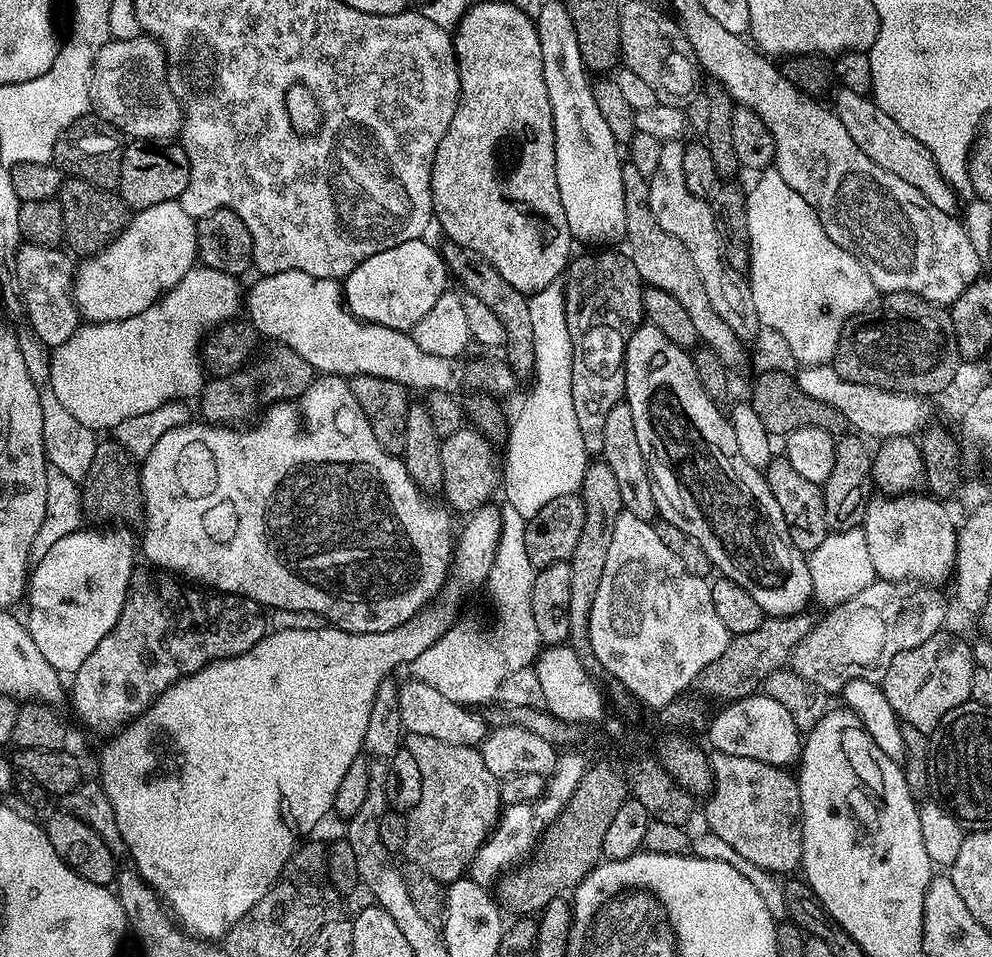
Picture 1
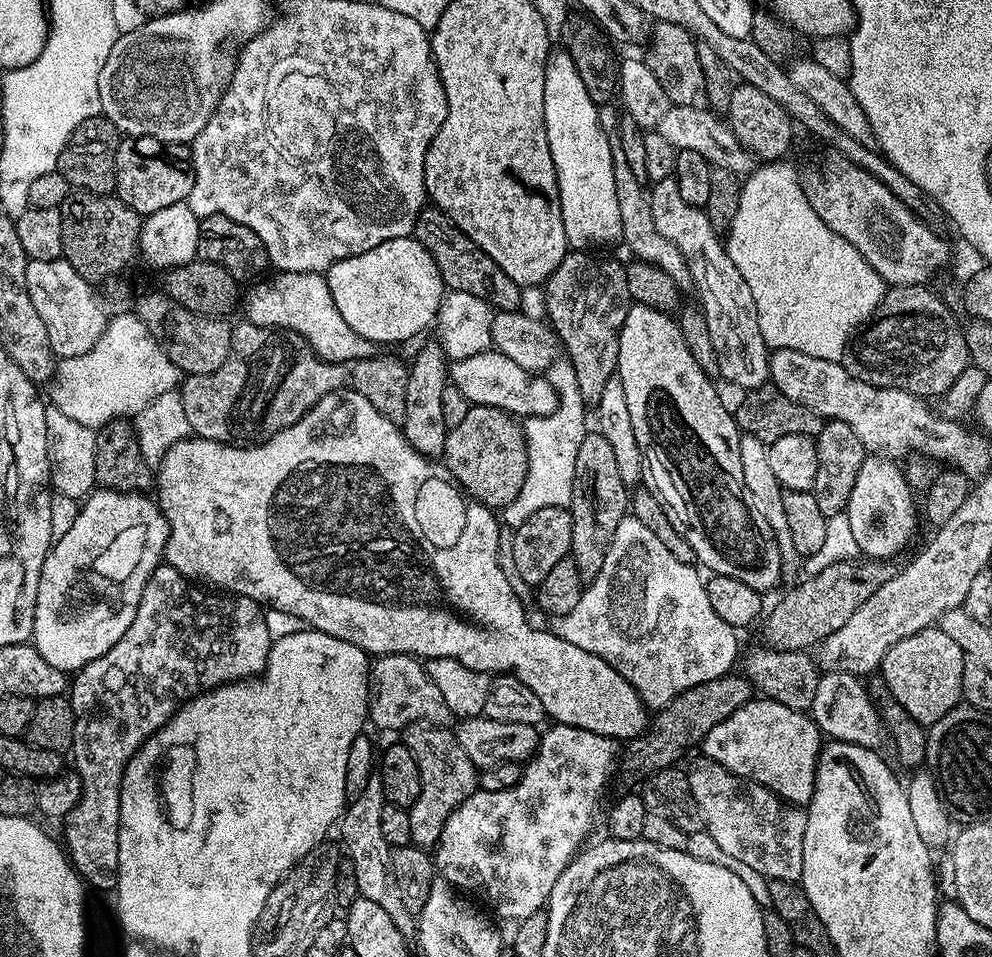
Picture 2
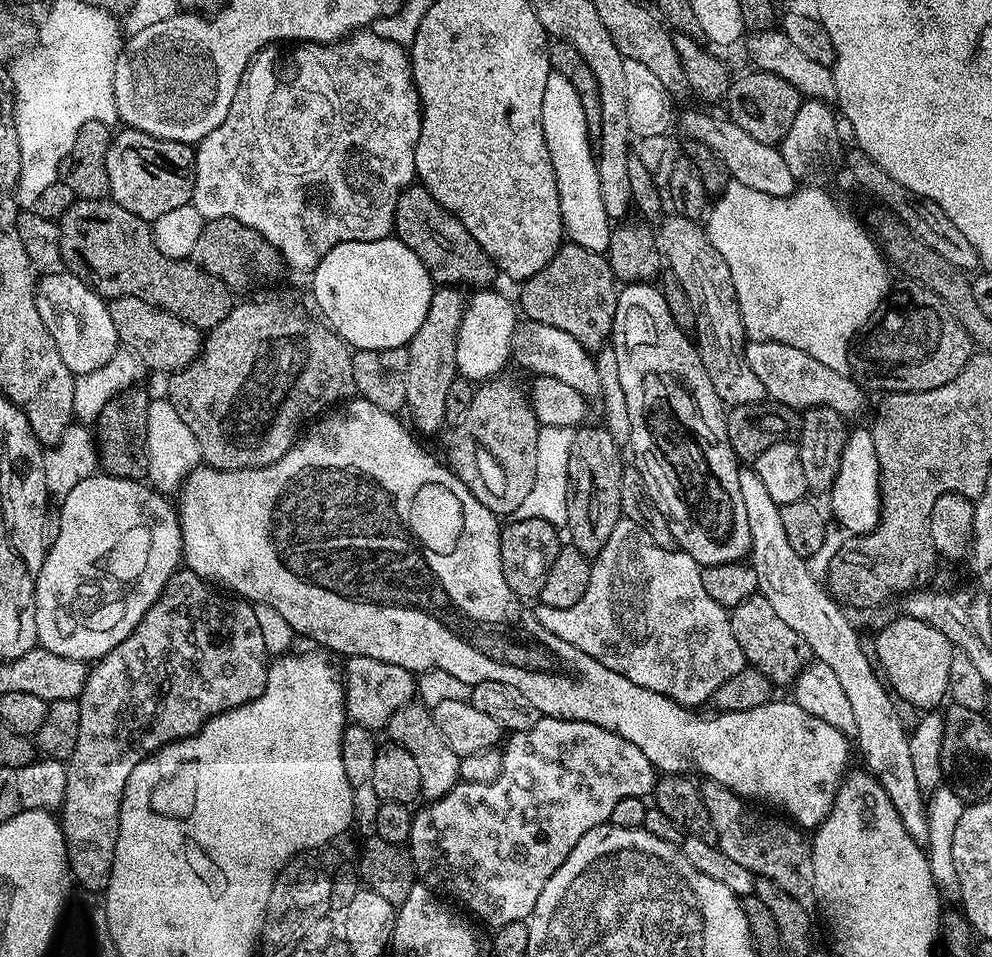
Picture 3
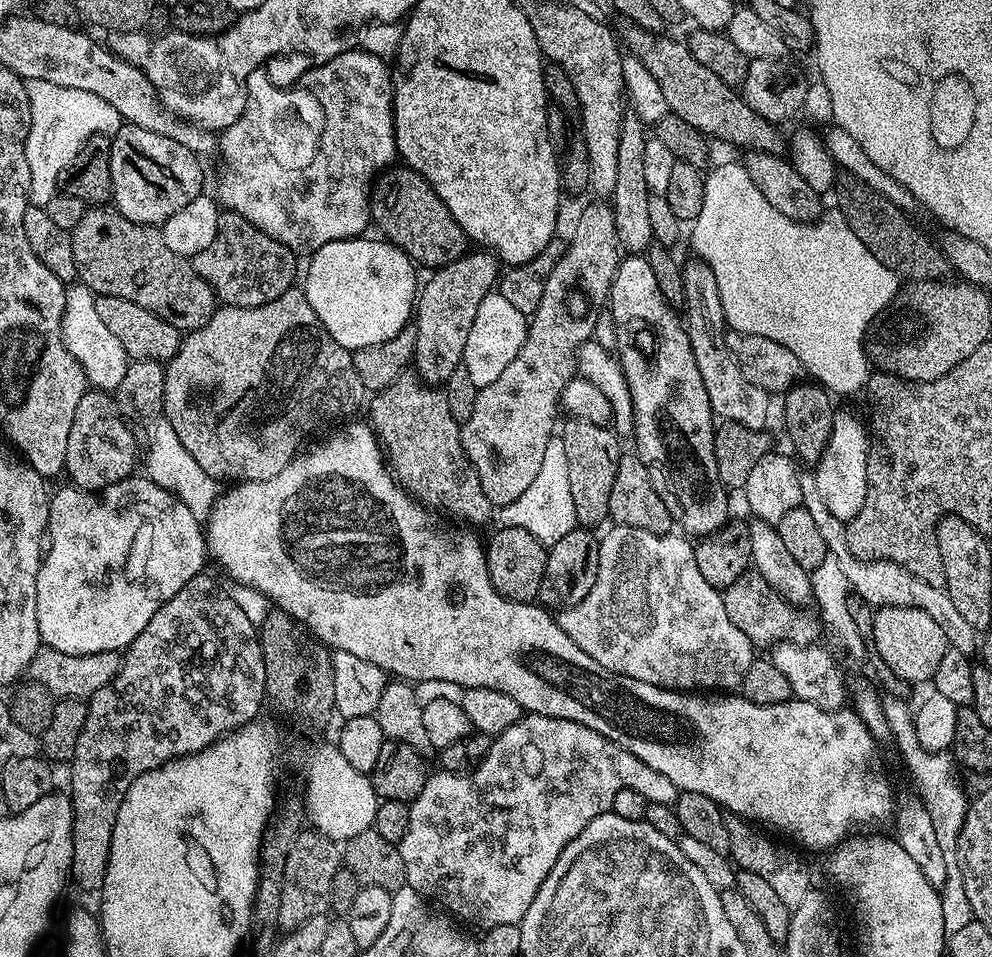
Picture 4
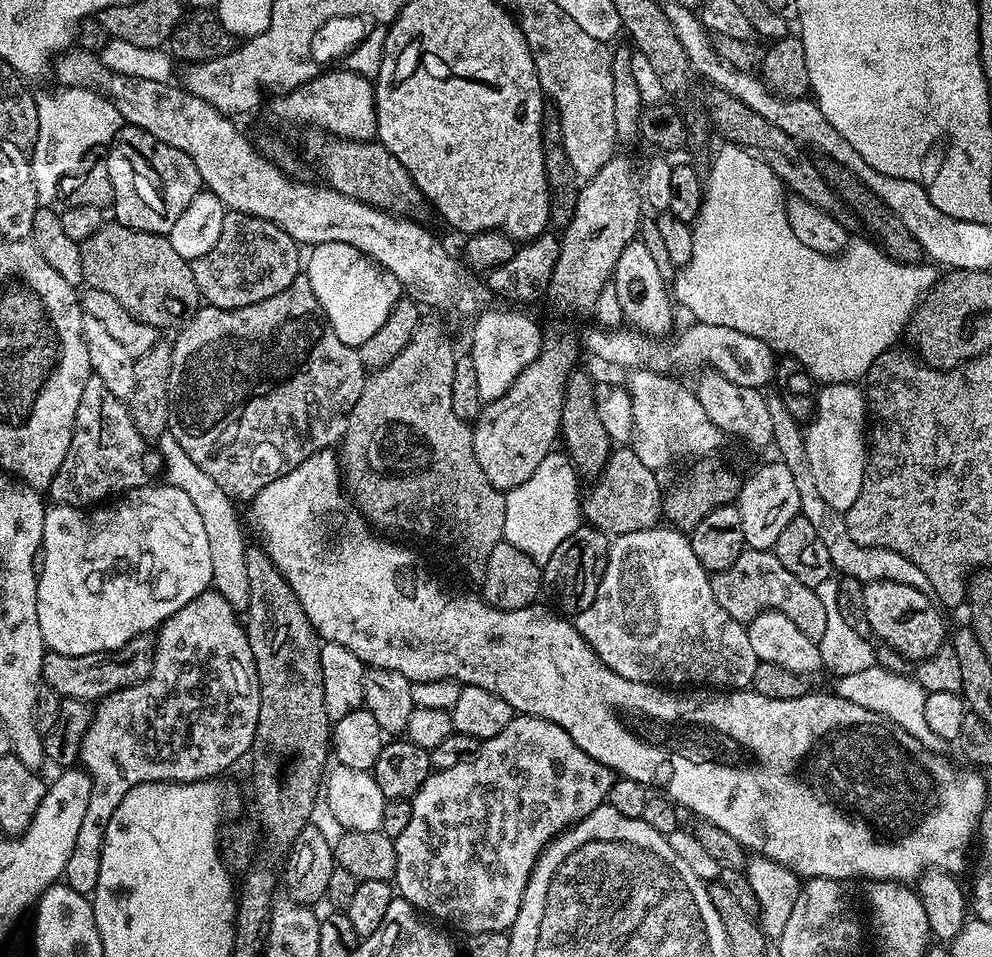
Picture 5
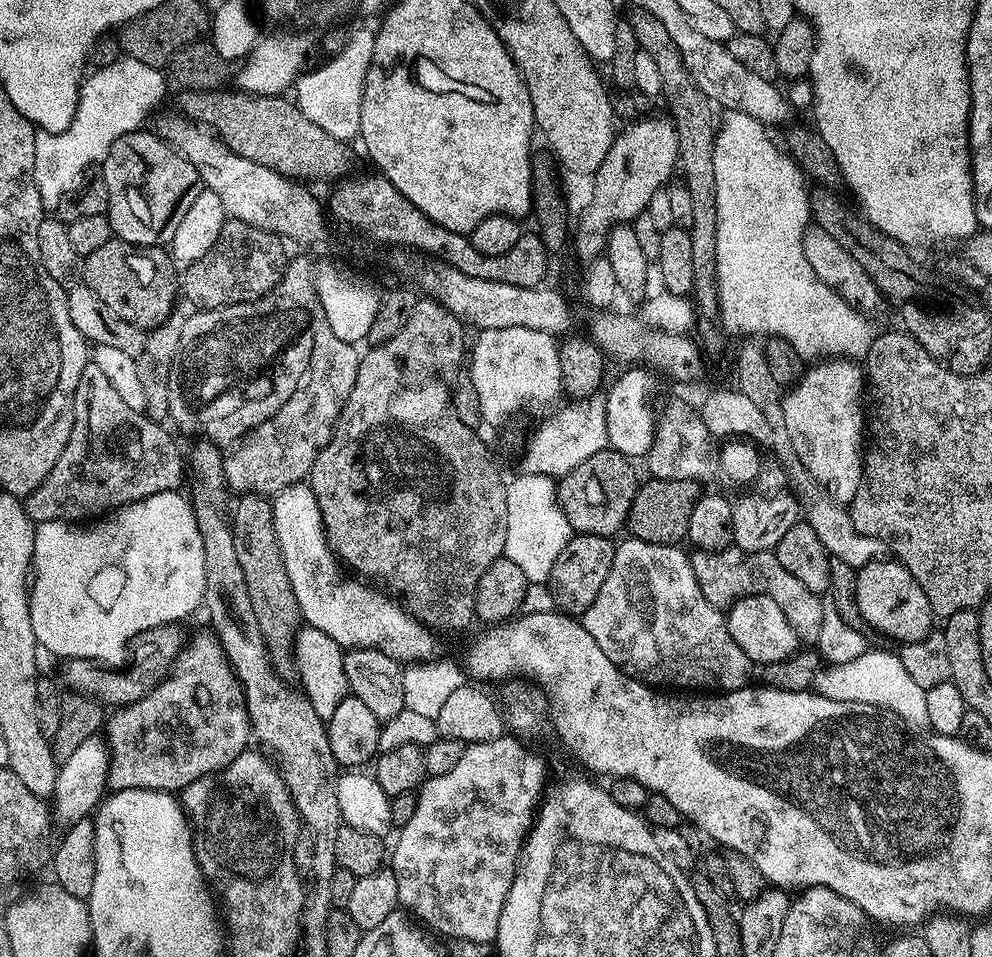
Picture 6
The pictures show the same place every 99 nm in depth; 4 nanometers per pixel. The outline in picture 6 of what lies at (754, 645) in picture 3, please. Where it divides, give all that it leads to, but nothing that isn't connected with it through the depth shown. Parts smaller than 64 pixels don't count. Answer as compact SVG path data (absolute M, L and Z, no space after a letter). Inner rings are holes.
M729 546L720 552L693 551L690 559L694 578L698 578L702 594L706 594L714 607L727 609L744 596L774 598L774 602L782 606L782 614L786 614L786 622L790 622L797 641L804 643L805 640L808 646L817 643L822 631L824 600L817 593L806 590L806 586L802 586L794 574L787 572L782 562L778 562L775 551L743 552L740 548Z

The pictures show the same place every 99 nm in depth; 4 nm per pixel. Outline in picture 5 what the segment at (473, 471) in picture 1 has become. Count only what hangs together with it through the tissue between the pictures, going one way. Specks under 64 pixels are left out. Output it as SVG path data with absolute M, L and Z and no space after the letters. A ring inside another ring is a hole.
M623 154L612 157L594 178L590 178L579 189L577 206L574 208L573 218L562 230L559 237L560 253L556 265L552 268L548 278L547 295L564 312L591 313L594 302L598 302L598 294L602 294L602 286L612 279L614 266L618 266L618 254L626 250L631 240L637 239L642 219L642 201L638 187L638 172L632 169L632 164ZM552 336L543 341L540 353L514 378L510 390L497 400L489 400L480 409L480 416L471 425L472 445L482 466L482 474L490 478L495 488L507 490L522 486L542 460L554 450L562 418L564 387L569 374L577 367L581 349L568 336Z

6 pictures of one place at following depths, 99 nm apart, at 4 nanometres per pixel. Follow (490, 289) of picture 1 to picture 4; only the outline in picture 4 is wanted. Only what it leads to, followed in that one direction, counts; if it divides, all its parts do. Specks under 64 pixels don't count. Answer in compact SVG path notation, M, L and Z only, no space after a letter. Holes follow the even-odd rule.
M393 166L385 169L372 185L371 223L380 227L379 235L401 248L417 265L435 270L462 258L470 241L462 226L446 210L438 194L413 168Z

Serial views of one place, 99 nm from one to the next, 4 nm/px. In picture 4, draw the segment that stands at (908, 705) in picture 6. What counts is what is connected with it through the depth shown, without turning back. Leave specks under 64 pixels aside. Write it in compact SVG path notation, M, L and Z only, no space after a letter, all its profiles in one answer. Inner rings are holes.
M885 699L883 701L884 713L891 739L896 739L912 776L916 779L915 791L923 800L926 810L930 814L930 822L934 826L934 835L938 838L938 846L942 846L942 858L946 860L946 882L939 889L942 902L942 926L945 933L951 934L962 930L974 923L970 898L966 898L966 890L962 886L962 870L958 866L956 857L956 843L958 834L962 830L962 822L968 813L969 797L964 797L964 784L960 781L961 769L956 763L951 751L927 752L918 742L918 732L914 712L903 699Z

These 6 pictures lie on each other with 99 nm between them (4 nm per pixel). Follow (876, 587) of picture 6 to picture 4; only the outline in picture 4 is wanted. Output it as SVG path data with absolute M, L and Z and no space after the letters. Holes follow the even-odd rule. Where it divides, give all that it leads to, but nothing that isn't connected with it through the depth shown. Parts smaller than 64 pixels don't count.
M906 606L877 608L873 614L873 636L871 647L881 656L898 676L911 686L931 681L938 662L950 647L946 634L942 634L938 622L926 614L926 610Z

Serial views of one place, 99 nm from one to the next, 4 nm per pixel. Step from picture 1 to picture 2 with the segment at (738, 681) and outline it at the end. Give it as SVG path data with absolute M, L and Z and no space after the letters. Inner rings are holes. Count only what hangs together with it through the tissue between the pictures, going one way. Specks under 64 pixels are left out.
M871 558L835 561L833 565L826 566L826 570L822 570L817 576L809 576L802 579L803 581L797 588L790 589L773 606L772 613L770 613L770 608L767 615L763 617L763 643L769 648L777 648L780 652L798 652L811 649L811 644L813 646L819 645L827 636L834 634L834 630L841 628L850 618L850 614L854 614L854 610L858 610L858 606L862 602L866 602L866 598L870 598L870 594L874 594L874 590L878 590L878 586L886 586L886 582L890 582L890 578L894 578L898 568L897 565L892 564L895 563Z

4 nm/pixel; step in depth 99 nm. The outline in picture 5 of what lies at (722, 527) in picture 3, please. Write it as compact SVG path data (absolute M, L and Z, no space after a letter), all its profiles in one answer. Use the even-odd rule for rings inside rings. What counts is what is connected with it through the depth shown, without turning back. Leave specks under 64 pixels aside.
M638 238L631 240L626 250L618 254L618 266L614 266L610 282L614 290L618 290L618 303L622 306L624 324L627 327L643 332L649 338L664 338L673 331L672 308L674 309L674 304L670 299L669 285L662 275L658 274L657 265L641 240Z

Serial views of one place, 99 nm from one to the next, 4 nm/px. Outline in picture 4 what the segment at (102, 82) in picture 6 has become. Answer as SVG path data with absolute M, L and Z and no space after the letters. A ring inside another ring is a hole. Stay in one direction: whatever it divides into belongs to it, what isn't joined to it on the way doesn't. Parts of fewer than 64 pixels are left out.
M45 80L27 81L30 98L30 130L26 138L26 162L30 166L29 201L36 206L47 206L62 184L64 171L74 162L78 150L86 146L92 136L113 137L122 123L118 110L98 94L54 86Z

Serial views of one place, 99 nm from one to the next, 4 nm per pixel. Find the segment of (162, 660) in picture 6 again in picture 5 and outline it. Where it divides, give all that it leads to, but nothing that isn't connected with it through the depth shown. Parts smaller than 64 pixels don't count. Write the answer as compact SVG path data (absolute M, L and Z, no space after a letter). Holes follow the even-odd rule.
M148 634L136 636L117 652L95 652L75 656L45 651L42 680L65 700L99 702L118 690L129 688L146 679L152 669L153 651L154 640Z

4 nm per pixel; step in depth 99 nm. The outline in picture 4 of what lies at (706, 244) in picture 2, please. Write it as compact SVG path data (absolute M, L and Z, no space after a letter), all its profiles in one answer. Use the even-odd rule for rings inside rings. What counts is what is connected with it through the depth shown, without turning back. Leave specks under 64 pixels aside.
M695 263L683 265L684 308L686 313L688 312L686 327L690 346L694 350L694 358L698 362L698 371L702 373L702 382L706 385L706 394L710 394L712 415L721 421L729 420L738 422L747 428L763 429L764 423L768 420L770 393L746 382L746 378L742 378L740 367L736 365L736 359L733 358L732 351L728 349L722 298L718 294L718 282L711 270L708 269L707 264Z

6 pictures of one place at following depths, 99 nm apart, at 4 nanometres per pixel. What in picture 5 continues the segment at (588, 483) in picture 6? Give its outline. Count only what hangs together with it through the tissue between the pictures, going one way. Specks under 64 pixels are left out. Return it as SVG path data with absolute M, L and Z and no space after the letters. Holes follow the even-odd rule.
M629 446L613 447L608 455L606 466L599 476L591 481L592 489L582 496L582 516L591 527L596 528L609 538L615 538L622 534L630 534L638 530L657 527L662 520L662 484L660 488L660 476L655 471L641 463L641 459L634 454Z

